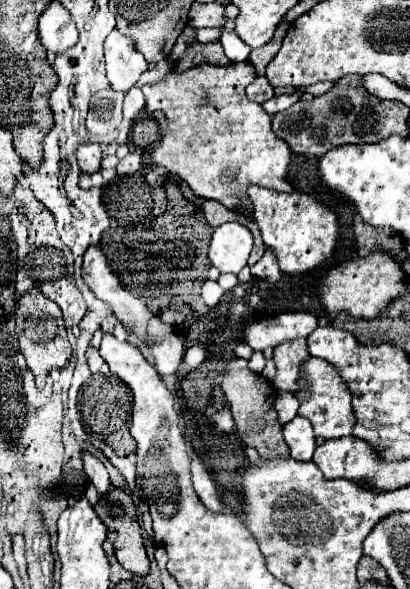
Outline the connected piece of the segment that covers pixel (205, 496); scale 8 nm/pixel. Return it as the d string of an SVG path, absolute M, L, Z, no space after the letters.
M194 456L194 460L192 460L192 482L194 482L194 490L200 496L202 504L206 504L212 512L218 512L220 500L218 500L216 486L212 482L210 474L204 470L204 464L200 462L198 456Z

